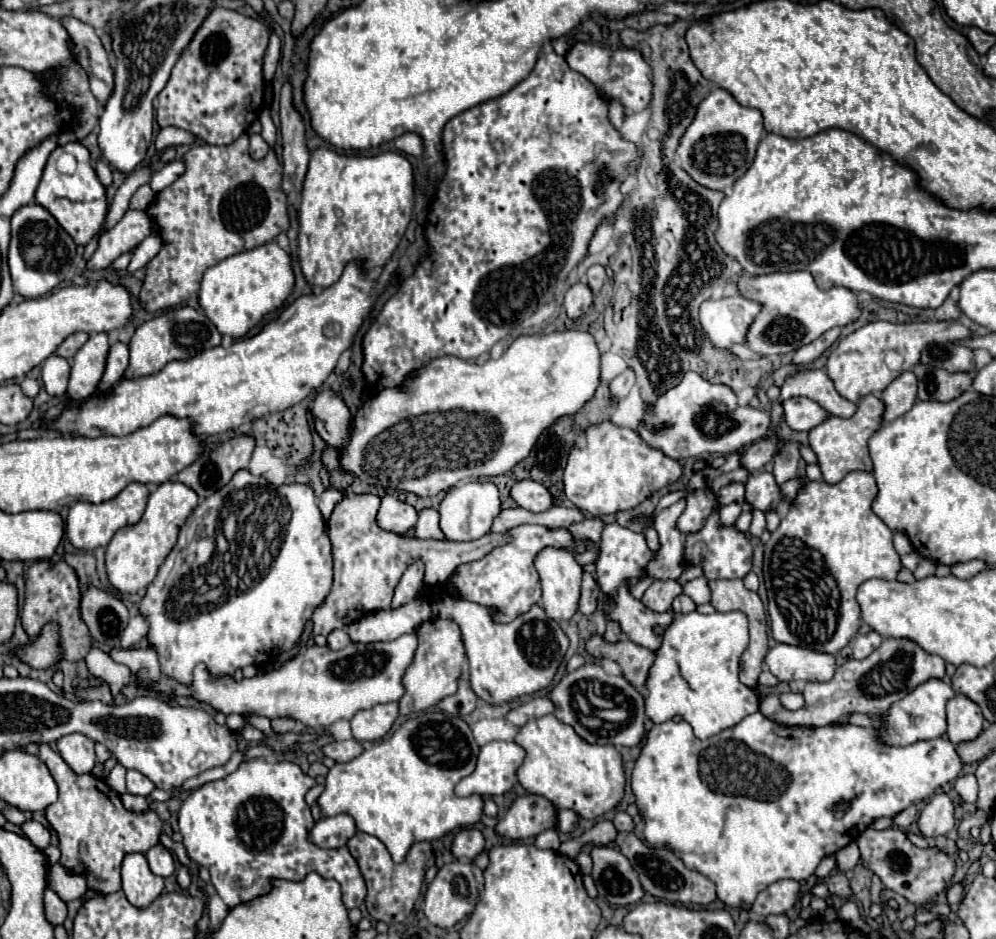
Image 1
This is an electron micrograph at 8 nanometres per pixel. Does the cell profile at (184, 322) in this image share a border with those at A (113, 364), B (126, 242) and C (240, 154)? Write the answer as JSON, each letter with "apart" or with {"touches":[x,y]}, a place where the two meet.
{"A":{"touches":[128,359]},"B":"apart","C":{"touches":[172,308]}}

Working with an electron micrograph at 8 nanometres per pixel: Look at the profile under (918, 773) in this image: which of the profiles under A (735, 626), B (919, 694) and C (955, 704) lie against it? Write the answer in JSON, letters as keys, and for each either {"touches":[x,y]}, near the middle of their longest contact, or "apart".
{"A":{"touches":[708,736]},"B":{"touches":[905,745]},"C":{"touches":[950,740]}}

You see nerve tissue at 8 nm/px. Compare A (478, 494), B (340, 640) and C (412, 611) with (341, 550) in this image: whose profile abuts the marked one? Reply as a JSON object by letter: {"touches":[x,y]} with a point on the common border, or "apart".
{"A":{"touches":[466,540]},"B":{"touches":[335,628]},"C":{"touches":[366,614]}}

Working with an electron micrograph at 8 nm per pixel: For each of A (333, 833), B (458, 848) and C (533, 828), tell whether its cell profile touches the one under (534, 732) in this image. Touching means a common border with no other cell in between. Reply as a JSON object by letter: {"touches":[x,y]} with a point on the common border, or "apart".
{"A":"apart","B":"apart","C":{"touches":[542,796]}}

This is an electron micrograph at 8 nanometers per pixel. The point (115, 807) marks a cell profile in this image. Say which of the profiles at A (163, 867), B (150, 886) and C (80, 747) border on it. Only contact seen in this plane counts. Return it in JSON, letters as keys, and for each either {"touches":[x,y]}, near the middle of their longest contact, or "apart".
{"A":{"touches":[151,846]},"B":{"touches":[121,865]},"C":{"touches":[67,763]}}

